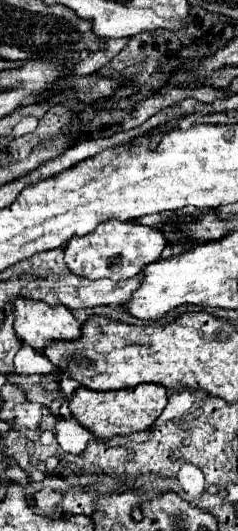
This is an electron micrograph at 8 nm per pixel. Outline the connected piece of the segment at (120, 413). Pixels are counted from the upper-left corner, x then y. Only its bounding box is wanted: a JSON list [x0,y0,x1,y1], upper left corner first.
[68,384,166,440]

